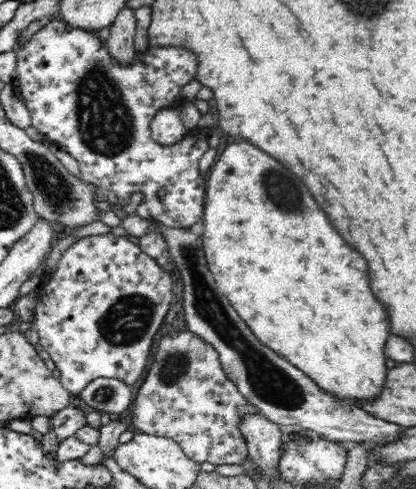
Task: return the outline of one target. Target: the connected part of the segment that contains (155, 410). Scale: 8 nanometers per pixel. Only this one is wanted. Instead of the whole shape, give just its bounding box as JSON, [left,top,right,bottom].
[132,330,258,466]

